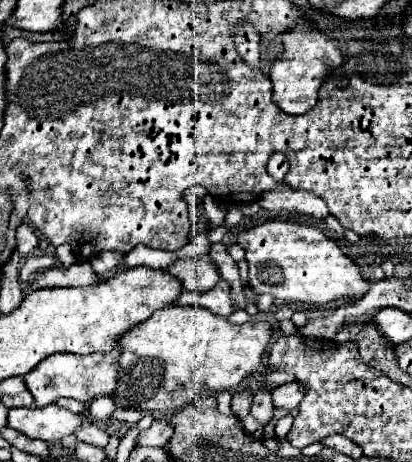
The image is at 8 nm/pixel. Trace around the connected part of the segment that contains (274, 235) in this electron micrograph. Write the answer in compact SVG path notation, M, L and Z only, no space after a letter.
M269 221L240 232L238 244L244 246L246 250L246 260L250 264L248 278L258 294L272 294L274 298L284 302L304 302L324 306L338 298L362 298L370 288L370 282L362 278L358 264L352 262L346 254L342 254L338 244L326 238L316 227L293 221Z

